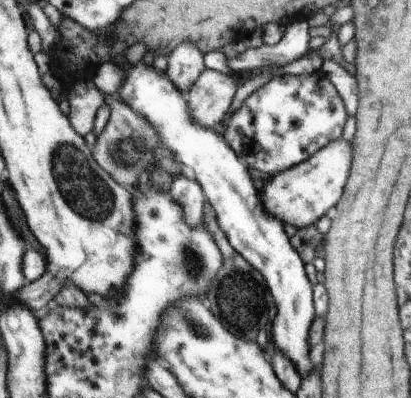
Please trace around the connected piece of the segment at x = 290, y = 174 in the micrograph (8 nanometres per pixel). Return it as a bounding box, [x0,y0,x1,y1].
[258,139,352,229]

